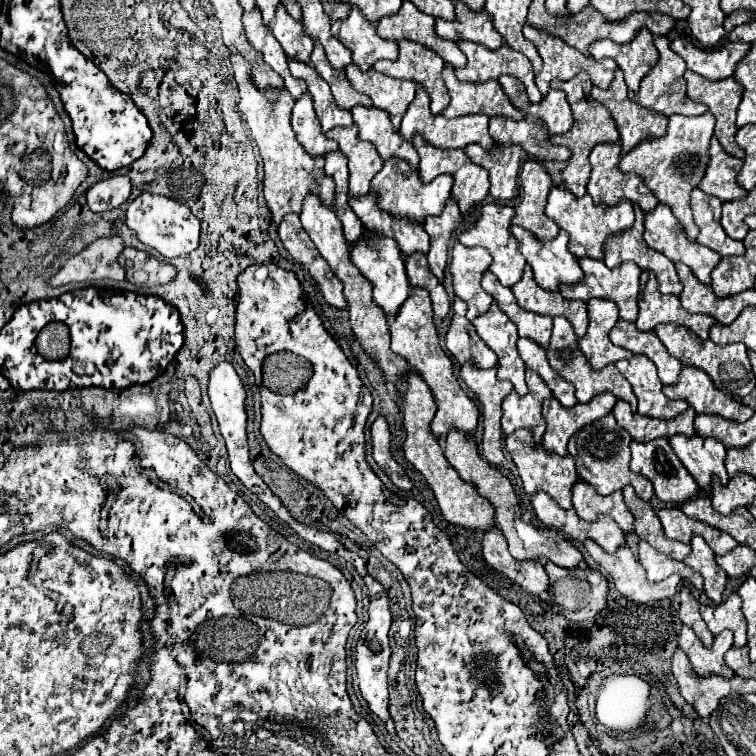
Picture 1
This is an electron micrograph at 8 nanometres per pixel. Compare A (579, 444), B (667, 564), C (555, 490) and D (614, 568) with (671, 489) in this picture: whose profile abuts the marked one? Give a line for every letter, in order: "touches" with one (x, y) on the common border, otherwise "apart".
A: touches (636, 473)
B: apart
C: apart
D: apart

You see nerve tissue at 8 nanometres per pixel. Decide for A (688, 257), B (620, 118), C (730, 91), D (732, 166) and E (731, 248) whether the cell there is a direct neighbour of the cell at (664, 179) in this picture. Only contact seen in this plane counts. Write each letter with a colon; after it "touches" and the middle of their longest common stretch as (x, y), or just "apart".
A: touches (677, 221)
B: touches (649, 138)
C: touches (714, 120)
D: touches (707, 162)
E: touches (692, 213)

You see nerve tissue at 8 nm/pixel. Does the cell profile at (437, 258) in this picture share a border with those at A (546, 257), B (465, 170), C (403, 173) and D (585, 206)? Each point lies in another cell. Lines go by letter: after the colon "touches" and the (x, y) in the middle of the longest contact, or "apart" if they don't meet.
A: apart
B: touches (457, 206)
C: touches (439, 214)
D: apart

